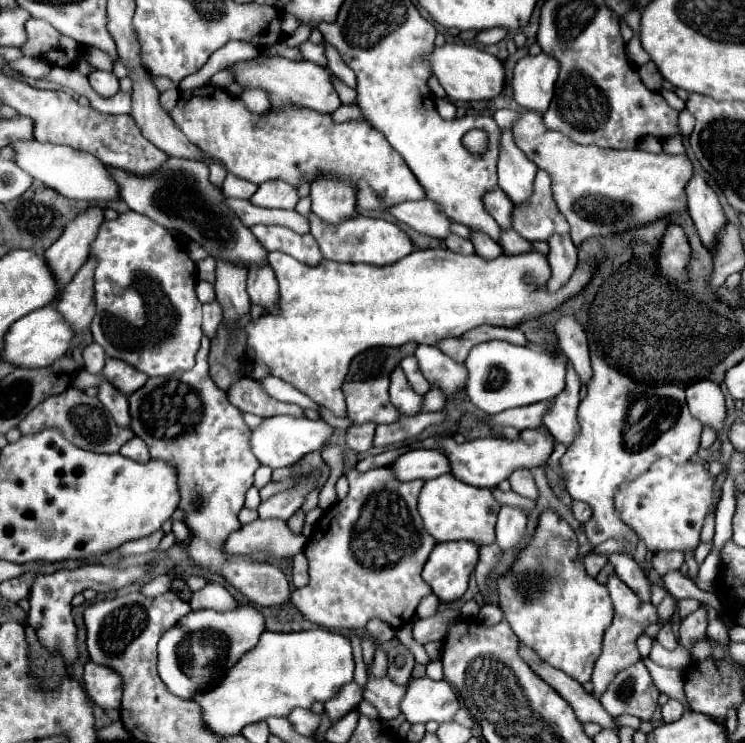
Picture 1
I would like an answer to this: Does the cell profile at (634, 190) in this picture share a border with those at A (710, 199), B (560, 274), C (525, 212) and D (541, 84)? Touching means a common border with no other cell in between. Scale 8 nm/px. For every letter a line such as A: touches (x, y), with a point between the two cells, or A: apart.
A: touches (685, 190)
B: touches (572, 242)
C: touches (554, 199)
D: touches (533, 110)

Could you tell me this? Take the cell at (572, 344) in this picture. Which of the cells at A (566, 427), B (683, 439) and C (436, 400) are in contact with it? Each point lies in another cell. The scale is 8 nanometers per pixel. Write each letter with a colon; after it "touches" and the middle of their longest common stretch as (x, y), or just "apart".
A: touches (575, 370)
B: touches (591, 369)
C: apart

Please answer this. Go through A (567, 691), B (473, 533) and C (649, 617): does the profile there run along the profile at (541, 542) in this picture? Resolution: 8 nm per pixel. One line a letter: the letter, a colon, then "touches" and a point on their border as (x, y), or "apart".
A: touches (551, 664)
B: apart
C: touches (604, 632)

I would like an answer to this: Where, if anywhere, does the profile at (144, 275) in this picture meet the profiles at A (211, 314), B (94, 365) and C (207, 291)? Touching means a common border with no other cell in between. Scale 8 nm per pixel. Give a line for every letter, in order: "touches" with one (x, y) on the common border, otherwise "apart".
A: touches (201, 318)
B: touches (100, 346)
C: touches (196, 293)

